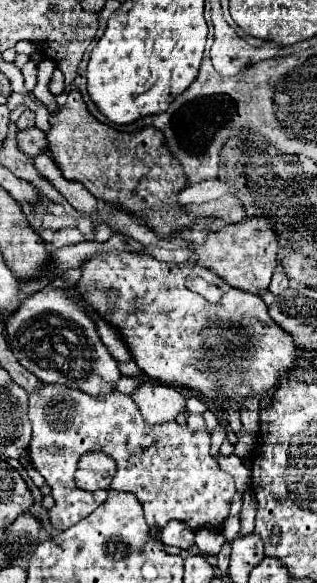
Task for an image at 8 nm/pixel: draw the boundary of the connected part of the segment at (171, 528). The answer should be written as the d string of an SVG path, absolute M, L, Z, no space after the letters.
M167 523L165 529L161 531L161 541L165 545L175 545L179 549L191 549L195 545L193 541L193 531L189 531L183 523Z

